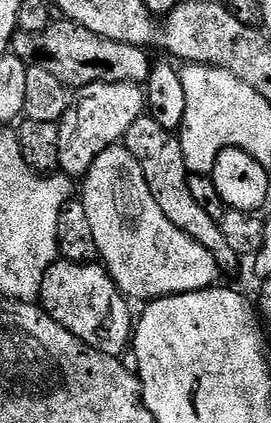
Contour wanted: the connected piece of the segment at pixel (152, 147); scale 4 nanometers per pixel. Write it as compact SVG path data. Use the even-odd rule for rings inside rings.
M143 115L134 126L130 126L128 133L124 135L122 141L125 148L128 148L134 154L134 158L142 166L146 182L150 186L150 194L154 194L154 202L162 206L162 214L174 222L187 236L194 238L206 250L212 252L212 256L220 267L221 273L228 274L236 268L238 257L230 246L226 246L226 238L222 238L222 230L217 220L210 218L198 202L194 202L190 195L190 186L188 185L189 171L182 154L179 135L162 130L158 122L150 115Z

